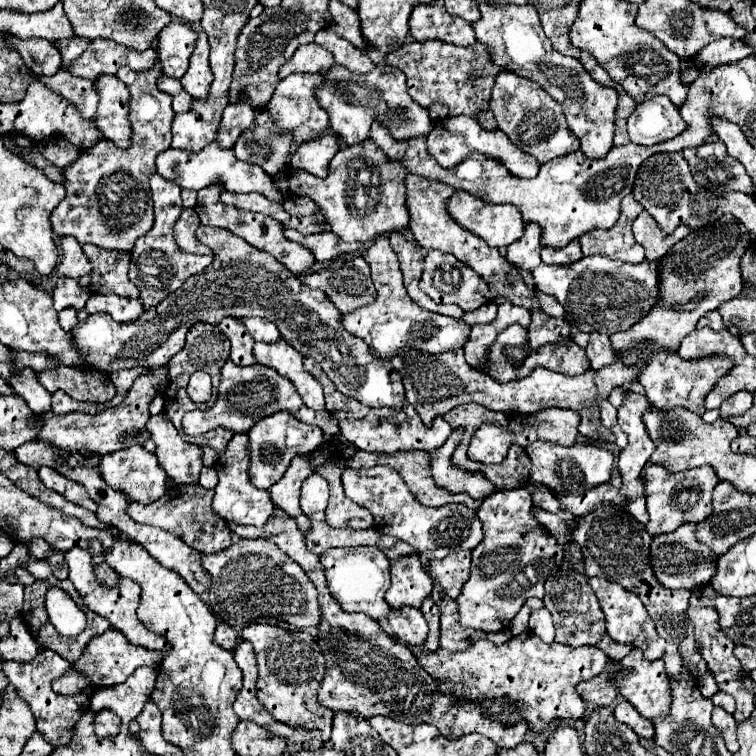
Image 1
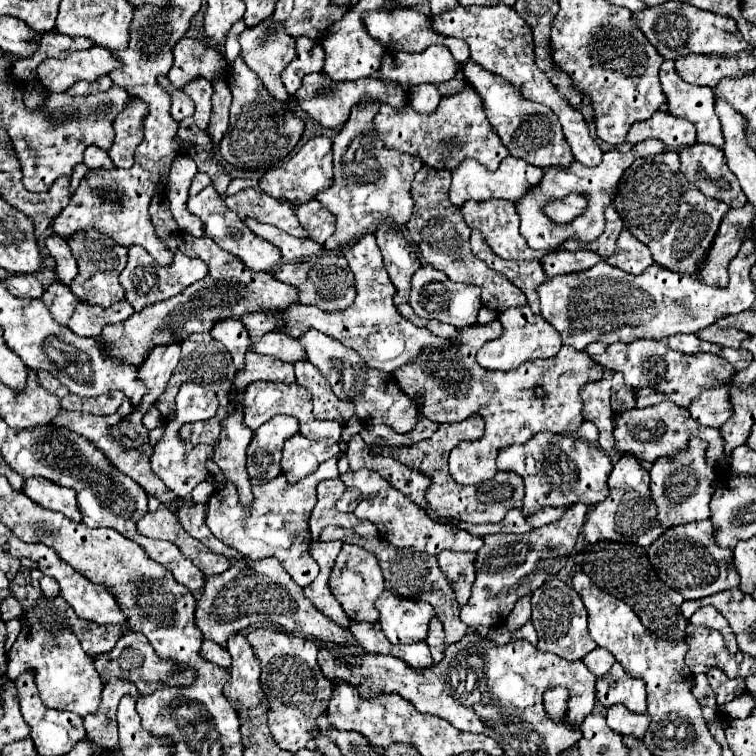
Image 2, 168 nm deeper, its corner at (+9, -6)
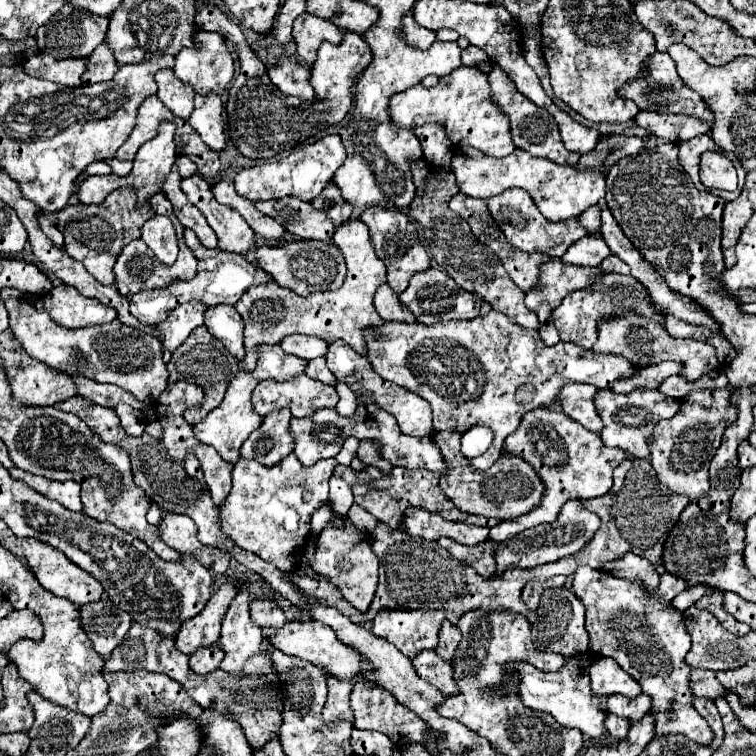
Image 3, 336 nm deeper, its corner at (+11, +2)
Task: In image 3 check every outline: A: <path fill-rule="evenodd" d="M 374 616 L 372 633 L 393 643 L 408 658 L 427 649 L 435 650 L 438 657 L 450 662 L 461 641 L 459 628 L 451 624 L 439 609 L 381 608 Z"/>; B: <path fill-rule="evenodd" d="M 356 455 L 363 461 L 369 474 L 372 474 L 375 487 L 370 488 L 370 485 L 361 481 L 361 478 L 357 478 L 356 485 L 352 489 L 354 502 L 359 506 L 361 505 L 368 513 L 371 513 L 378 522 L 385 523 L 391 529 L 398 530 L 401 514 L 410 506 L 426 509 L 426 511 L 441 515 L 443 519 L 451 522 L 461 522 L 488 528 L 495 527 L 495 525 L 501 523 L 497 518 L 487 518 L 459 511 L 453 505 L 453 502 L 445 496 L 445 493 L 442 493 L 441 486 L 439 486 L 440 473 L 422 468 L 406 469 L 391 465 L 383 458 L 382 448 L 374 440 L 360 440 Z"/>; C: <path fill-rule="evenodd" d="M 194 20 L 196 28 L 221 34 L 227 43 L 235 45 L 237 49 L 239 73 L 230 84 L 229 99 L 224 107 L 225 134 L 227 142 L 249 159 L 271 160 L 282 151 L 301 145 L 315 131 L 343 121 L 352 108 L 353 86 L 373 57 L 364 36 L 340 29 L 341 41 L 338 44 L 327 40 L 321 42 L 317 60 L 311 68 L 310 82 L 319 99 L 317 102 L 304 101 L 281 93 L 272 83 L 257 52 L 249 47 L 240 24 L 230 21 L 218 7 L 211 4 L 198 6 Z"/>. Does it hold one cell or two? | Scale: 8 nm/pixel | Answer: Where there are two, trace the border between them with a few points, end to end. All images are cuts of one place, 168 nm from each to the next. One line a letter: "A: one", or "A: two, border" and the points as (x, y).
A: two, border (445, 617), (437, 630), (435, 649)
B: two, border (394, 466), (387, 473), (383, 473), (376, 466), (369, 465), (367, 467)
C: one

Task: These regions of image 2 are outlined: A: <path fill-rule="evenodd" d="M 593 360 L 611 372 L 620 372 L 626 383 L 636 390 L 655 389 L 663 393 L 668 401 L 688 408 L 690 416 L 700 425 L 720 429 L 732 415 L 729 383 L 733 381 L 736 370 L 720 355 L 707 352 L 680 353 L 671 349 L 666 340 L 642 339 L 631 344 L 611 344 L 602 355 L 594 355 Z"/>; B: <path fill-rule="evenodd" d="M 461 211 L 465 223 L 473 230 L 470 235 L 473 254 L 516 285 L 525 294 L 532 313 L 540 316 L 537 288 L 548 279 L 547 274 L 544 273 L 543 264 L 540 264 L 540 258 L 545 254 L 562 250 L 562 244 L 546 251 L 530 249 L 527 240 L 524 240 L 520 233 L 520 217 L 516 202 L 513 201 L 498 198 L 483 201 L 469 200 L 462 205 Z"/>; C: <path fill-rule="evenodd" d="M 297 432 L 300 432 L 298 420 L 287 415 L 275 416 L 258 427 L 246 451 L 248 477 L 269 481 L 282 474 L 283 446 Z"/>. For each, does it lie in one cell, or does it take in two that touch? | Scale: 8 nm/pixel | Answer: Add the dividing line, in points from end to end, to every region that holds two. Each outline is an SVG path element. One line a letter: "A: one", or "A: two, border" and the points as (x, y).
A: two, border (728, 384), (703, 390), (689, 403), (688, 407)
B: two, border (473, 230), (476, 228), (486, 243), (503, 258), (539, 260)
C: one

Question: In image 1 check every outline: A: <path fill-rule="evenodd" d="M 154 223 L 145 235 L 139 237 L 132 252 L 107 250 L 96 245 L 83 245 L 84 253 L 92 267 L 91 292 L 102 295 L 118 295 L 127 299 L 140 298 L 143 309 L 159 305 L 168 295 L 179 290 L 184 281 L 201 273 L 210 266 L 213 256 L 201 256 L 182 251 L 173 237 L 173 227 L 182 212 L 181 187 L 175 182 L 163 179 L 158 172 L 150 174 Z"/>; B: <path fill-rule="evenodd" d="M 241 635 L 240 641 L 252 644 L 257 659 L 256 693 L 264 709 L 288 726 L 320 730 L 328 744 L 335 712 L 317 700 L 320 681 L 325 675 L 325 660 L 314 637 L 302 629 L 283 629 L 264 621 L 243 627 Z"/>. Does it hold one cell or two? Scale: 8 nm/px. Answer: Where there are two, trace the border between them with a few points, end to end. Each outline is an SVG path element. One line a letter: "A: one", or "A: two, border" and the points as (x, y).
A: two, border (129, 252), (127, 277), (138, 289), (140, 297)
B: one

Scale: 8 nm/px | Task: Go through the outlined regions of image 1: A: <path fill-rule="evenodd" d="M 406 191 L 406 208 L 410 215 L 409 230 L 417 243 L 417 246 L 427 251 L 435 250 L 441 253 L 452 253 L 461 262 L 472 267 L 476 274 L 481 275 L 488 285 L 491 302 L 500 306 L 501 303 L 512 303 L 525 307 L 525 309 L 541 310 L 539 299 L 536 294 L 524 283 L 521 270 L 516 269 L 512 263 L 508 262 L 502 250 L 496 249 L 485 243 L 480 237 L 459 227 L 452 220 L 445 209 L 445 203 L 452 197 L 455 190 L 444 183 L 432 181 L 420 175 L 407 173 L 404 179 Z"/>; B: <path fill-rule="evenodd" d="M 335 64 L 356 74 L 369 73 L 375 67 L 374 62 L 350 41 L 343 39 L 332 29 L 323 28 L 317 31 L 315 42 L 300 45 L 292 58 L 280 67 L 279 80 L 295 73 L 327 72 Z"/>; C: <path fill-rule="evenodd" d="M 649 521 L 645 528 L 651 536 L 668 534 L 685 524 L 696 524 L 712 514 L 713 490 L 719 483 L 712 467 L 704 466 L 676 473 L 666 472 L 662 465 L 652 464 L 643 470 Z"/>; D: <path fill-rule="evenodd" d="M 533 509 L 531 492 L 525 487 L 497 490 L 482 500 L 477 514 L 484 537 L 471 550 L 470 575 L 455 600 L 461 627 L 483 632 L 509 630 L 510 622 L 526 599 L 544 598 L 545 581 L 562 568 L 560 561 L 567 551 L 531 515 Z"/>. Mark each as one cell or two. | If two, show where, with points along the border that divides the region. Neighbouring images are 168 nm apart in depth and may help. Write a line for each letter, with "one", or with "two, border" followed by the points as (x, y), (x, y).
A: one
B: two, border (315, 42), (323, 46), (331, 54), (335, 63)
C: one
D: one

